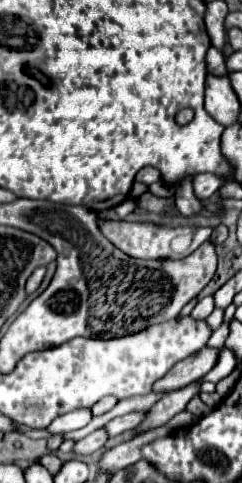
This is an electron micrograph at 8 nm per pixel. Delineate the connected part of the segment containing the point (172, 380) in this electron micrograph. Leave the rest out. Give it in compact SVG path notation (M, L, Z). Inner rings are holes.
M203 348L193 356L187 356L179 364L175 364L175 368L171 368L171 372L163 376L163 380L159 380L159 384L153 390L171 392L175 388L181 388L183 384L191 384L191 380L203 378L217 364L217 358L219 348Z

